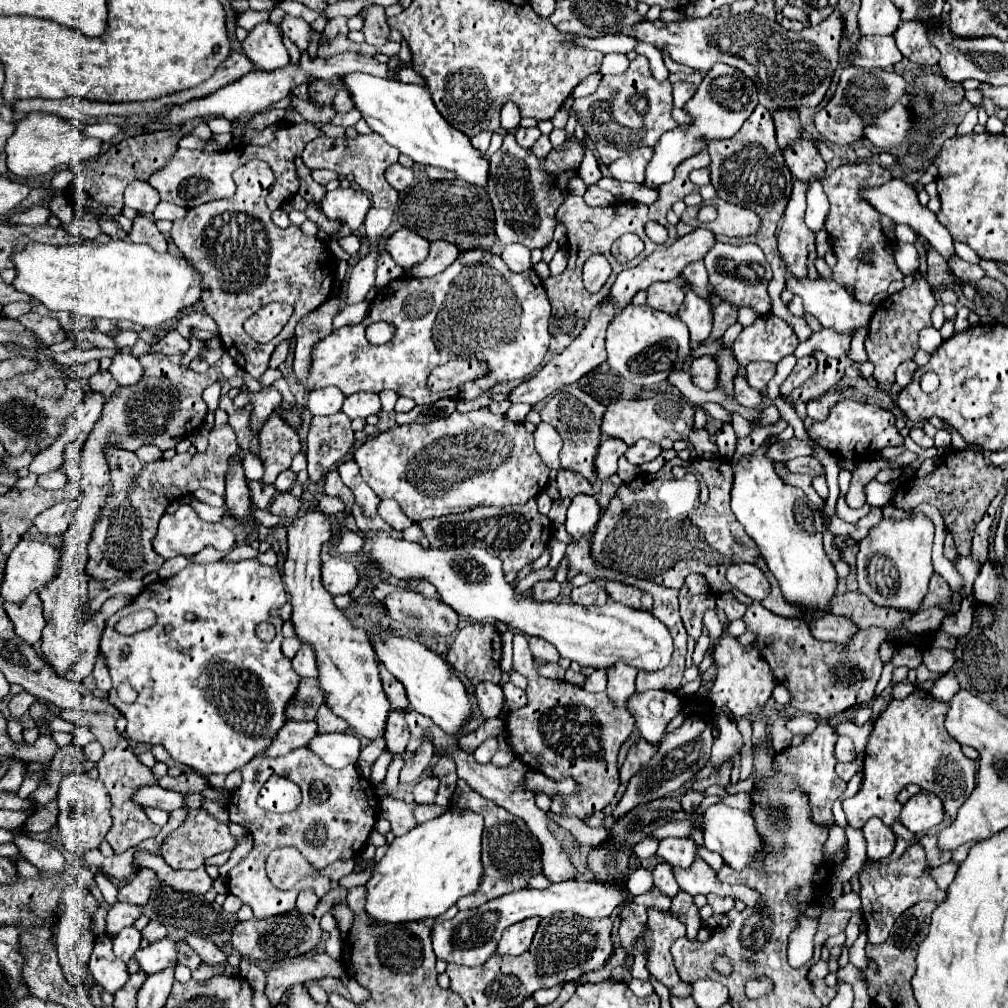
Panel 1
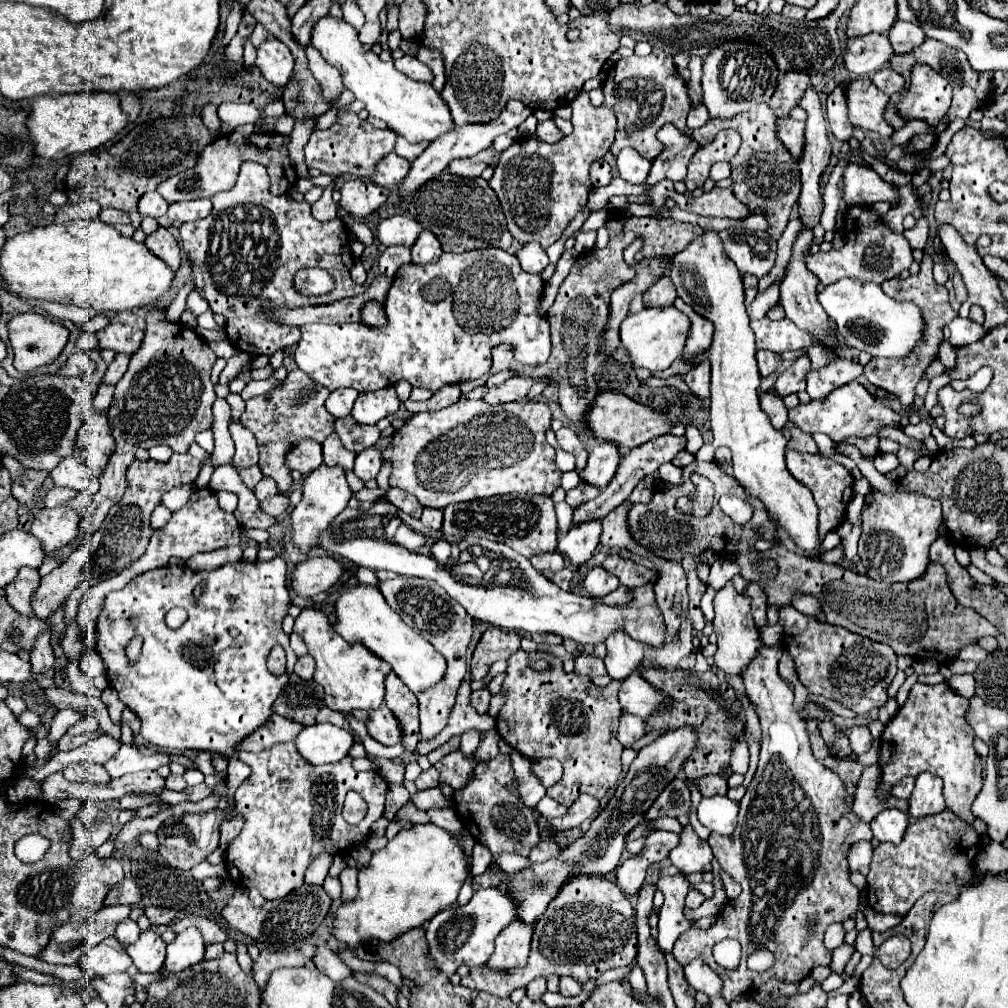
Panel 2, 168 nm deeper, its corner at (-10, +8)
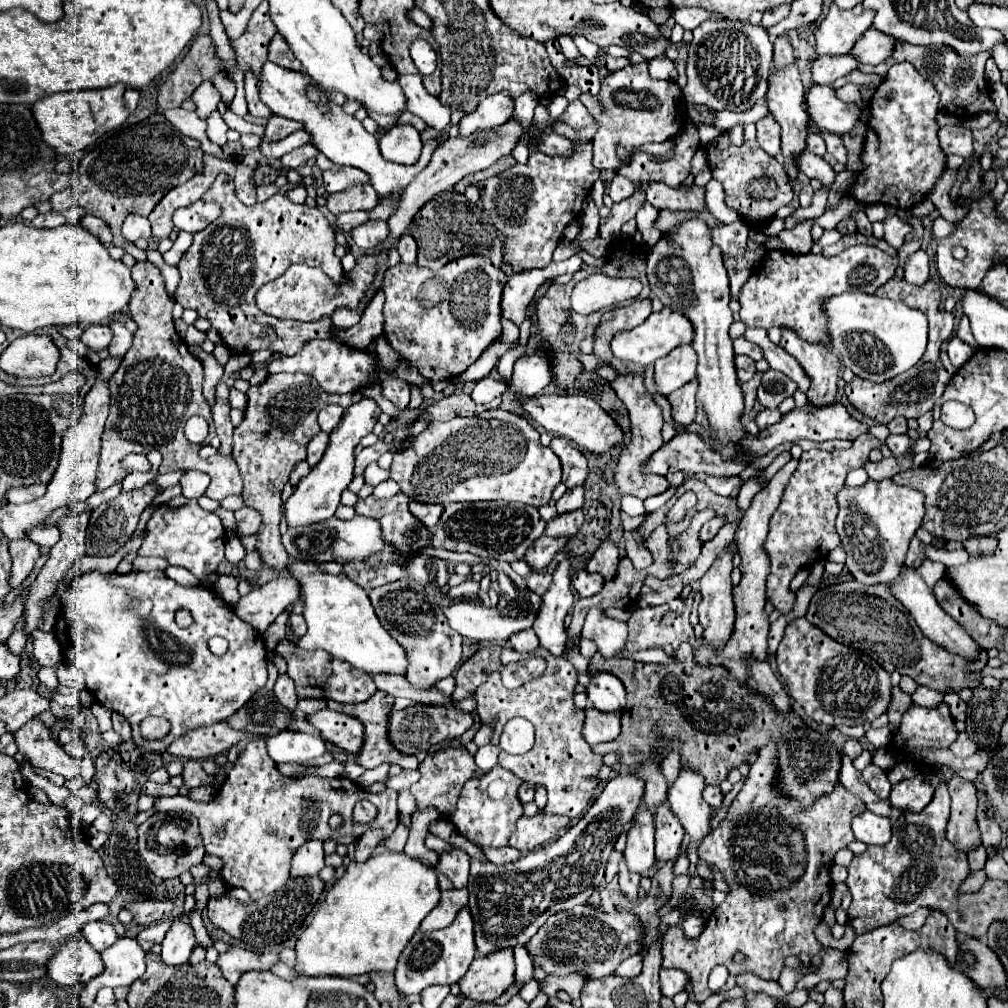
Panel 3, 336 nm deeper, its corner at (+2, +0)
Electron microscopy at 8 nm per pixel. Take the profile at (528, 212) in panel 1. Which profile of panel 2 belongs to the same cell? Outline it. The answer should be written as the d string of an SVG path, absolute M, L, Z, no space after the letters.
M584 90L570 106L574 110L572 118L578 118L578 122L572 122L574 132L570 136L564 136L556 144L546 144L538 138L514 142L502 152L494 176L488 182L500 200L508 230L520 246L538 242L546 250L562 236L570 220L586 206L592 188L588 174L592 162L602 160L614 142L616 116L612 114L610 118L610 108L604 104L592 106Z

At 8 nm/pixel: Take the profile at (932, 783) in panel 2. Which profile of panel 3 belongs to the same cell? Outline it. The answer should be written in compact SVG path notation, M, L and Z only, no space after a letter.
M914 776L894 784L888 802L904 812L920 812L930 804L932 796L934 788L930 788L930 784L922 780L922 776Z

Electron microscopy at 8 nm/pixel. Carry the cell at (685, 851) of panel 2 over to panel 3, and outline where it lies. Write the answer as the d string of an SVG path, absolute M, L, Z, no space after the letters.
M660 806L654 816L656 826L656 860L658 862L670 862L676 860L682 840L684 840L684 828L672 814L668 806Z

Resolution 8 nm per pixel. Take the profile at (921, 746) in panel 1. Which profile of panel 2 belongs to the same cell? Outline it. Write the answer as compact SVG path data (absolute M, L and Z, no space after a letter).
M946 682L936 686L914 684L906 704L898 714L886 724L880 748L880 768L882 784L878 794L888 798L888 788L904 776L918 776L920 772L934 772L944 780L946 806L964 822L972 822L974 814L970 810L974 798L982 790L982 760L976 754L972 740L974 732L966 720L968 698L950 690Z

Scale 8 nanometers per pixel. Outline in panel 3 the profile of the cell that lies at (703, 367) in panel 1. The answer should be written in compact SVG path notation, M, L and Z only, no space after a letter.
M692 380L684 388L678 388L668 396L668 400L672 404L672 416L674 416L676 424L686 426L686 424L694 422L694 418L696 418L696 400L694 400L696 386L698 386L698 382Z

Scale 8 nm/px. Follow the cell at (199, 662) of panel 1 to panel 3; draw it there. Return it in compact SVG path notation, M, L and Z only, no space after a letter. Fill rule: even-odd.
M90 572L74 578L62 594L62 610L56 618L54 634L58 642L66 642L68 656L80 658L86 674L86 688L92 692L94 700L112 712L122 714L132 726L134 744L146 750L166 752L168 746L186 732L224 722L236 714L268 680L266 644L262 636L258 638L258 632L238 618L234 608L224 602L212 586L210 592L206 586L186 588L170 580L164 572L130 572L122 576ZM178 608L188 608L194 616L192 626L186 630L178 628L174 622L174 612ZM212 636L228 638L230 646L224 656L214 656L208 650L208 640ZM146 716L164 716L170 722L172 728L166 738L148 742L140 736L138 726Z

